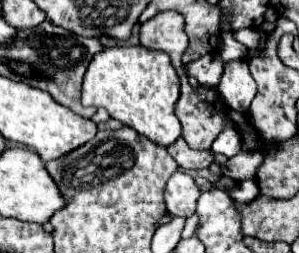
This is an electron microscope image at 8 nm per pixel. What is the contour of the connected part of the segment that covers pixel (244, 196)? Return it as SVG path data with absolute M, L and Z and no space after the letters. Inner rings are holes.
M255 179L236 182L228 192L230 197L240 203L248 203L260 194L257 181Z

